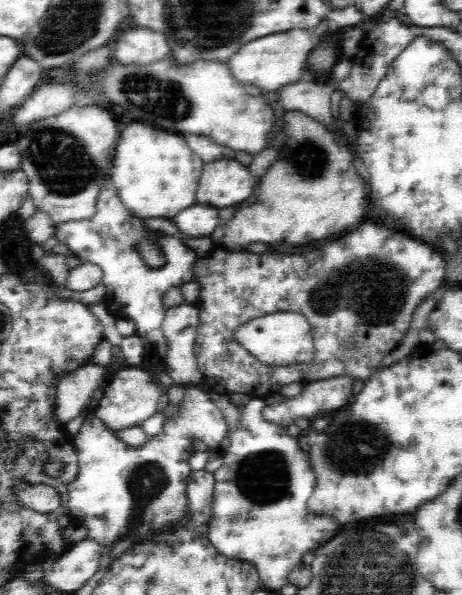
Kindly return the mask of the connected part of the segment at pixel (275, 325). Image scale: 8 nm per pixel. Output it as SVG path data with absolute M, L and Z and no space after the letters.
M275 312L256 317L244 323L234 334L237 341L265 365L289 366L292 363L307 363L313 357L314 343L311 339L310 324L301 313Z

